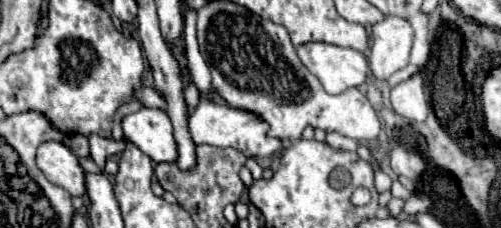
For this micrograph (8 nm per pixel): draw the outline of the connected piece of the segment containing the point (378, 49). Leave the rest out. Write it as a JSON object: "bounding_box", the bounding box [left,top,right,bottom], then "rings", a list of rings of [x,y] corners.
{"bounding_box":[369,16,413,80],"rings":[[[385,16],[371,26],[369,66],[377,80],[387,80],[393,72],[407,66],[413,42],[413,28],[407,20]]]}

